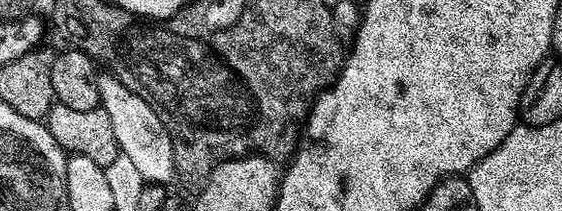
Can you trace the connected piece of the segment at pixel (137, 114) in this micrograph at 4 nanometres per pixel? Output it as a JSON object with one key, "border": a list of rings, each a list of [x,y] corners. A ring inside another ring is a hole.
{"border":[[[114,72],[99,73],[98,87],[100,106],[112,120],[112,132],[116,132],[119,151],[136,164],[140,176],[147,183],[169,184],[175,181],[174,142],[170,139],[168,128],[154,110],[154,103],[149,102],[137,89],[129,90]]]}

